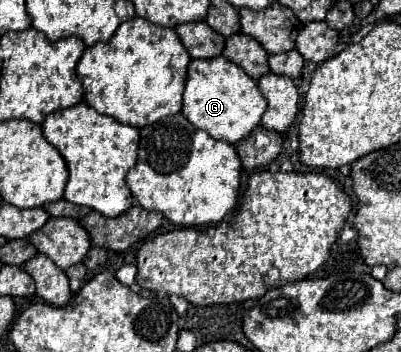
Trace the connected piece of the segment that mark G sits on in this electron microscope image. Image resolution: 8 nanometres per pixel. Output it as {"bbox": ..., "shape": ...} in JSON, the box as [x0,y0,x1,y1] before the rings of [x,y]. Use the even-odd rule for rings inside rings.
{"bbox":[184,57,266,145],"shape":[[[226,57],[214,59],[192,59],[184,89],[184,117],[198,129],[210,133],[214,139],[228,141],[236,145],[242,137],[248,137],[258,125],[266,109],[266,99],[262,97],[258,83],[248,77],[238,65]]]}

